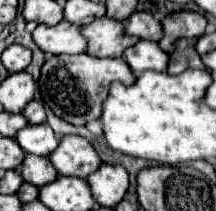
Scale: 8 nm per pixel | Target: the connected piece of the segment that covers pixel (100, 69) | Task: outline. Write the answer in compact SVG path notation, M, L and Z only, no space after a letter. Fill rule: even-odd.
M87 53L81 55L53 55L41 67L39 91L45 105L63 121L71 125L85 125L87 121L99 119L101 105L109 93L109 85L119 81L123 85L135 83L135 75L131 67L121 59L97 59Z

